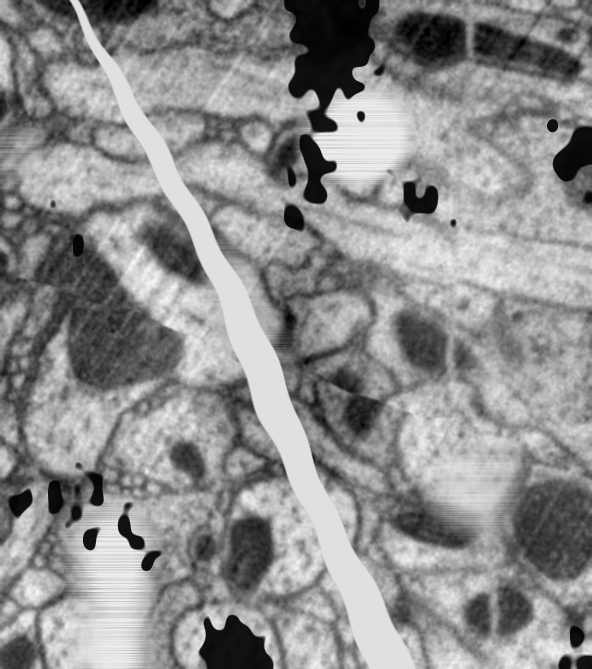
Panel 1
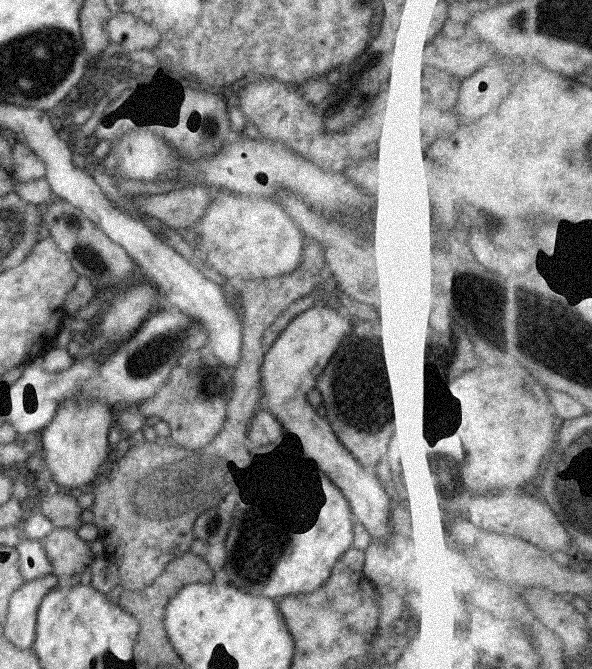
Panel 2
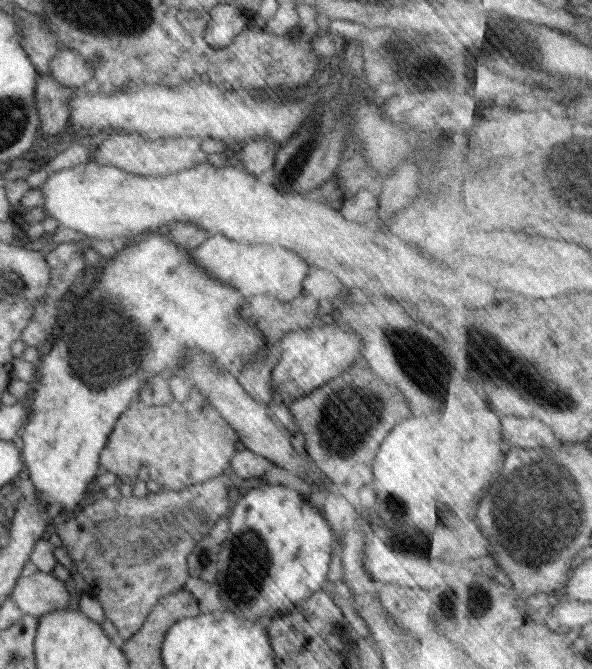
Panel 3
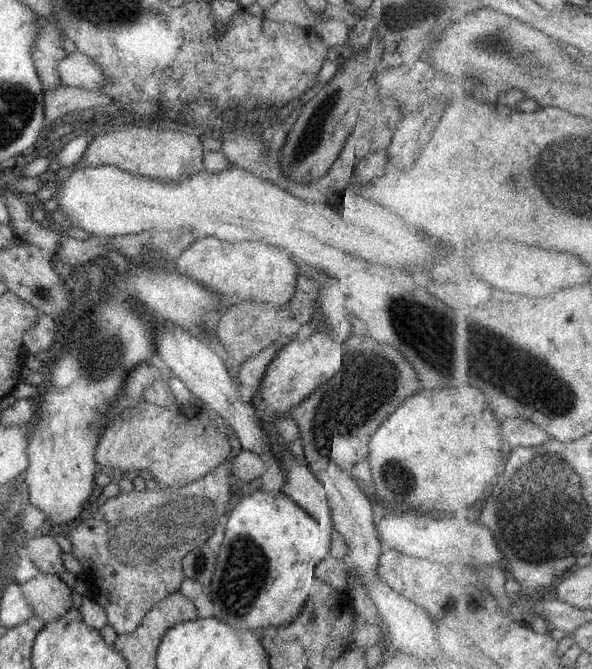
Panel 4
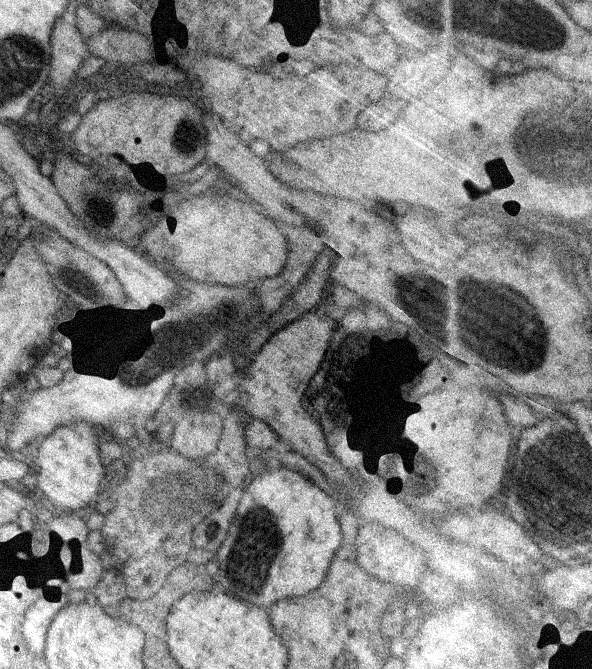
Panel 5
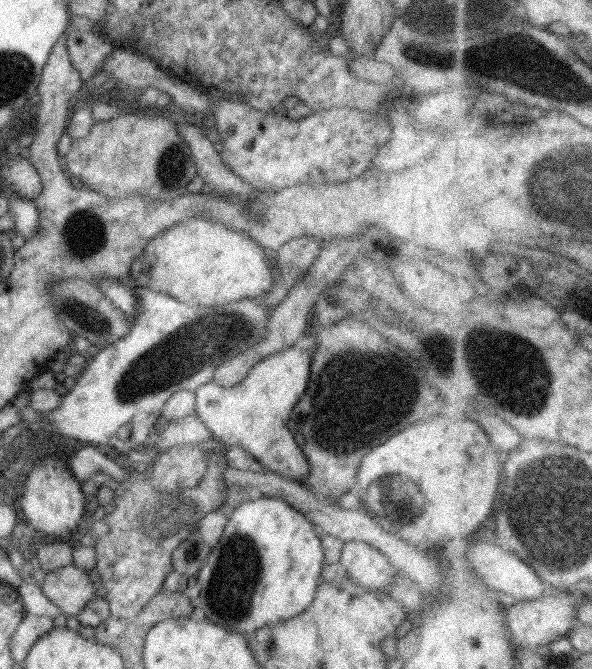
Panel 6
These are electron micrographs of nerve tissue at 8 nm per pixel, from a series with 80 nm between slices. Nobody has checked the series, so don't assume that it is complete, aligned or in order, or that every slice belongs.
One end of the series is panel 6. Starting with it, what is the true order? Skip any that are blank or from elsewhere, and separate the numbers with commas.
6, 5, 2, 4, 3, 1

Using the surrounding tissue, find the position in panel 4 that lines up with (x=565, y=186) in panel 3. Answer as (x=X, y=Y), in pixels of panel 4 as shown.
(x=566, y=188)

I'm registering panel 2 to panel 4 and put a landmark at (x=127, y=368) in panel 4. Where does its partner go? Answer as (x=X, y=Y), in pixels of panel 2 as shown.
(x=155, y=325)

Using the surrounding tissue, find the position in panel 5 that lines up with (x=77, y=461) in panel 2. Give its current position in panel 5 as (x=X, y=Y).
(x=77, y=473)

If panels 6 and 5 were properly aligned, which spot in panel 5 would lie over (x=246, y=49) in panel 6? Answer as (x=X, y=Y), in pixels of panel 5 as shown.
(x=233, y=6)

